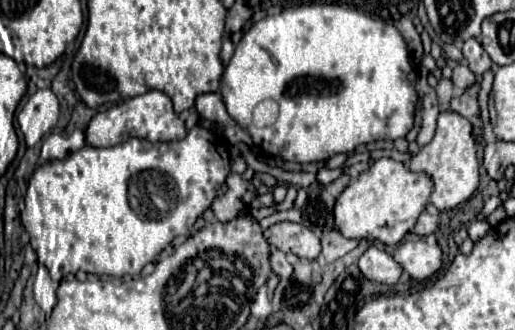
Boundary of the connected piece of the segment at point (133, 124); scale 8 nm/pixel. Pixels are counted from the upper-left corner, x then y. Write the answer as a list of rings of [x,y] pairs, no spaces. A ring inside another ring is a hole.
[[[147,91],[145,95],[137,95],[121,101],[119,105],[97,113],[87,131],[87,143],[93,147],[113,147],[117,143],[127,141],[129,137],[143,137],[151,141],[179,141],[187,135],[185,121],[173,111],[171,99],[163,95],[163,91]]]

